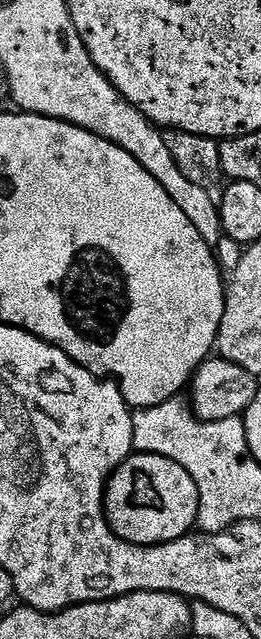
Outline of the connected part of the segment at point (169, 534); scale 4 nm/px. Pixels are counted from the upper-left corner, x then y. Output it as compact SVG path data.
M139 452L128 456L107 481L107 521L122 540L131 544L171 546L196 527L199 518L199 485L189 470L164 456Z

